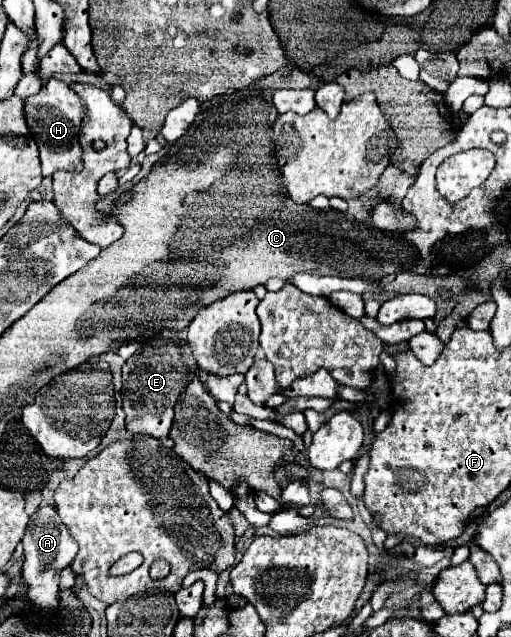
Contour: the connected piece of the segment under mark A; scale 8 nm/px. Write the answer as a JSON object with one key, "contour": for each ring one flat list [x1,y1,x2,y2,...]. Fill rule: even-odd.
{"contour":[[39,506,37,512,29,518,25,536,23,536,25,562,21,578,27,584,29,598,43,612,55,612,59,606,59,572,69,566,77,554,77,542,69,536,65,524,61,522,55,506]]}

